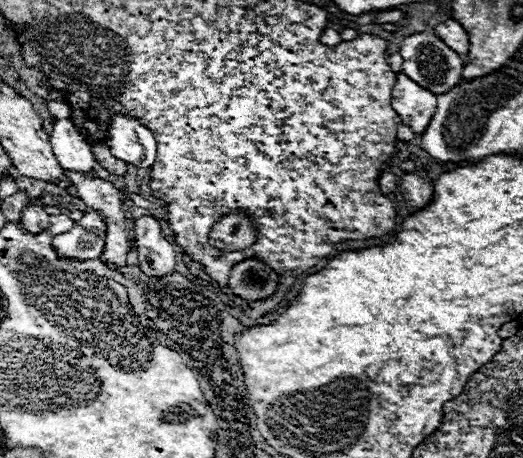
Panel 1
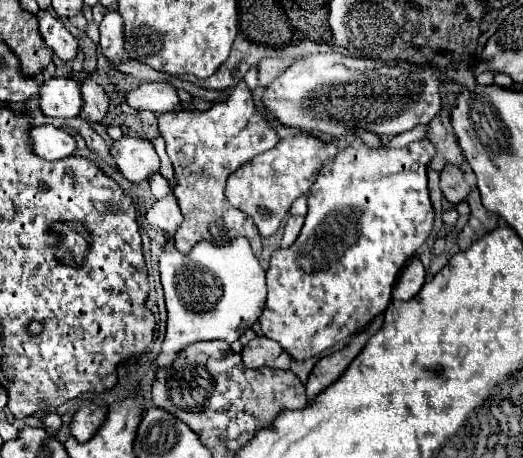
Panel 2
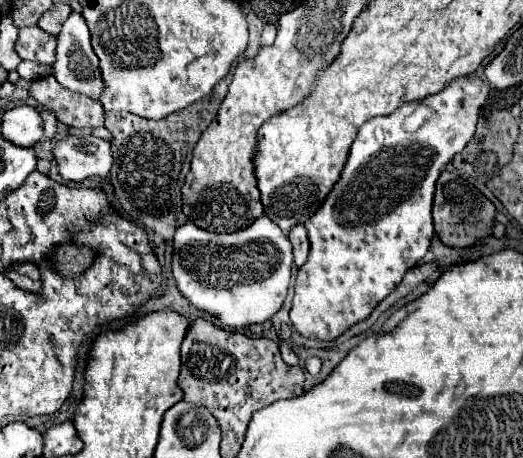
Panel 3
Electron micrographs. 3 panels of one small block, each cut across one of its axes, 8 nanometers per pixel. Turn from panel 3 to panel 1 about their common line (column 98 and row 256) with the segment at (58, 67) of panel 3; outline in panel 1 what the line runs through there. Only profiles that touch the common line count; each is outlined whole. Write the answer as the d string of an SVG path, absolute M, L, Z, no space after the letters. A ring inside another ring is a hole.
M86 212L76 226L54 238L54 248L60 256L76 258L76 260L90 260L98 258L104 250L106 242L106 222L98 212Z

